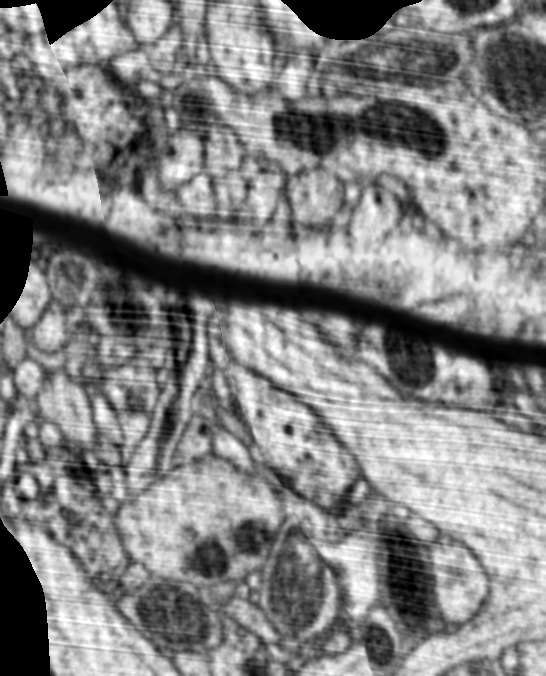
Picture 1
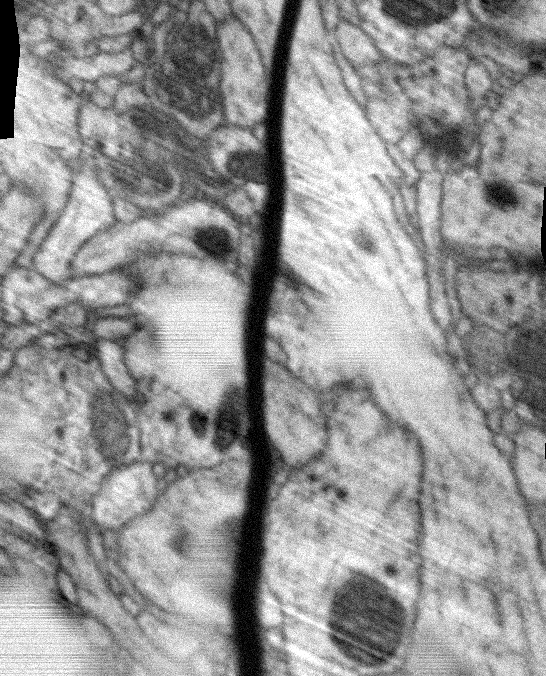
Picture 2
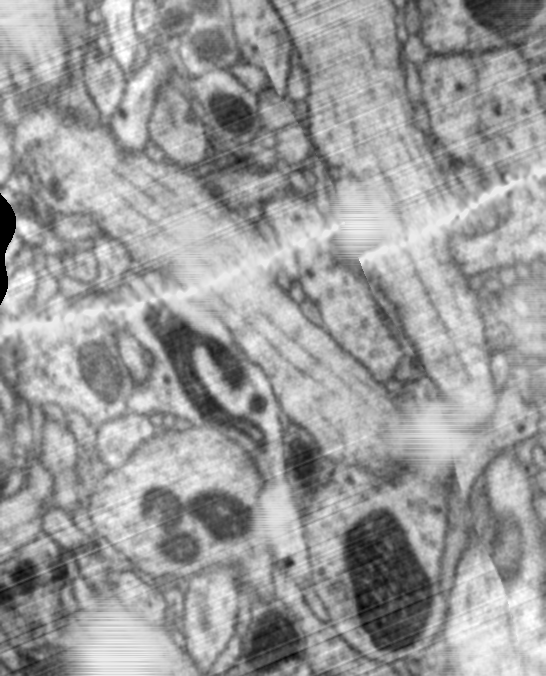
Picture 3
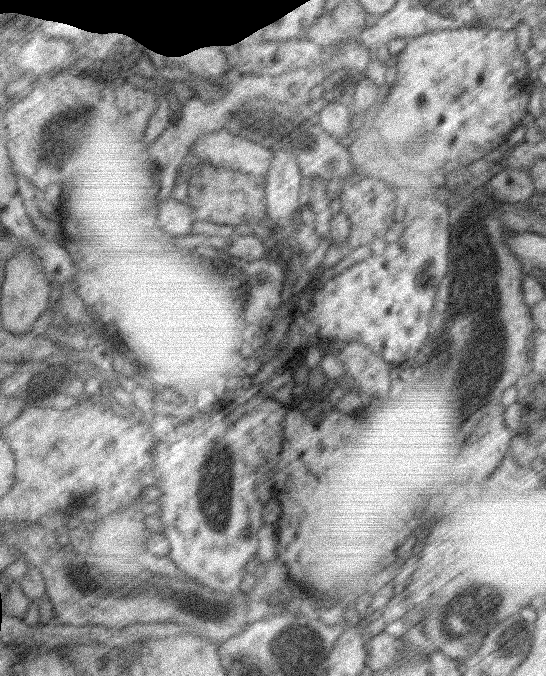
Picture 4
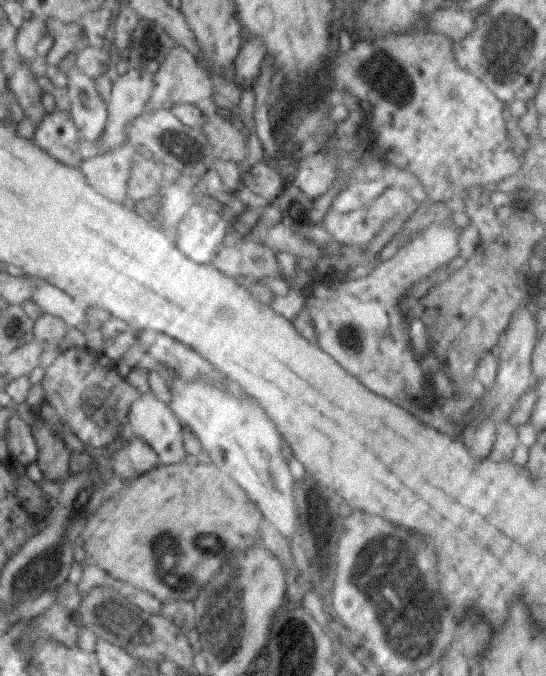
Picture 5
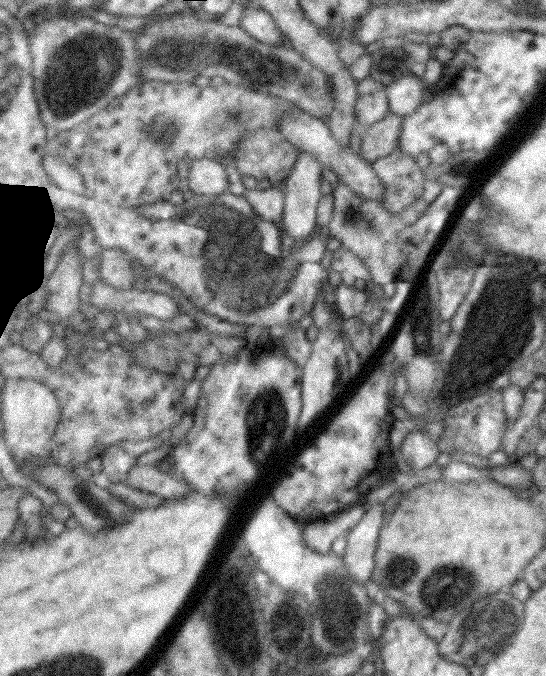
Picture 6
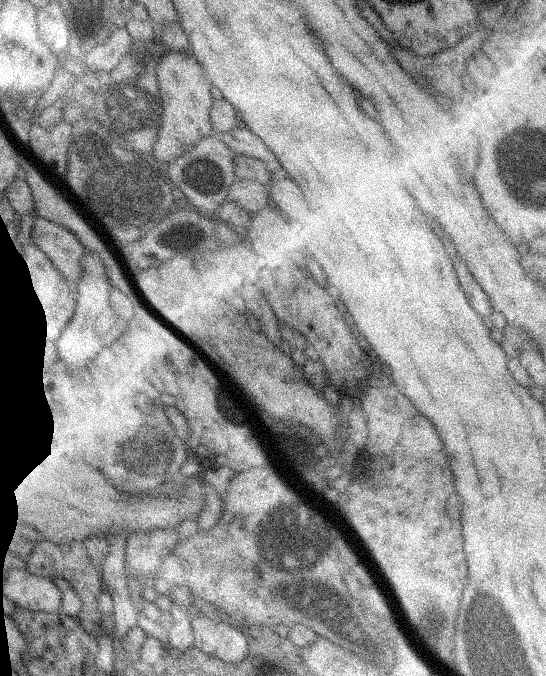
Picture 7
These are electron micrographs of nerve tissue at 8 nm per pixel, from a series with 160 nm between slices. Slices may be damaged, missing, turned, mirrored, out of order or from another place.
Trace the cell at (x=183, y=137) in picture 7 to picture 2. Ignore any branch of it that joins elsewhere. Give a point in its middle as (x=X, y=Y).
(x=241, y=84)

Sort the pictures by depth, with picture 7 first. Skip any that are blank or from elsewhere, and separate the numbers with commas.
7, 2, 3, 5, 1, 6, 4

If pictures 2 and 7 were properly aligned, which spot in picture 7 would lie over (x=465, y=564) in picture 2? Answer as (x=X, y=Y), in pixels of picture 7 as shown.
(x=523, y=555)

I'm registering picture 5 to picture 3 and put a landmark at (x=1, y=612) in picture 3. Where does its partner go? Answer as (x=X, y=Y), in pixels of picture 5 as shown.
(x=19, y=658)

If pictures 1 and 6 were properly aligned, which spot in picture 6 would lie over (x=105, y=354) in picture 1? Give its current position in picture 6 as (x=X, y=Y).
(x=510, y=380)

